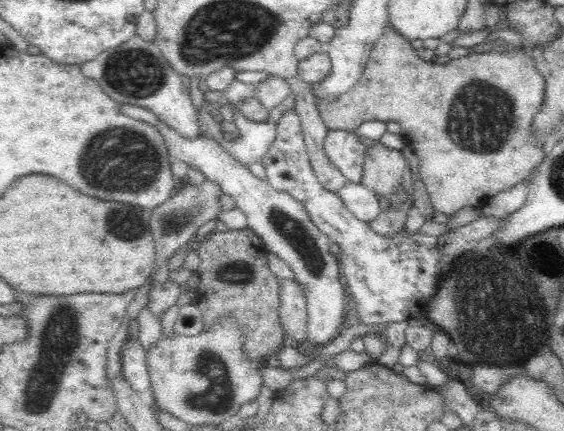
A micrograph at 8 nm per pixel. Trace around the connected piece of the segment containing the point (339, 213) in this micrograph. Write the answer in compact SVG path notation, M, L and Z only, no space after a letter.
M294 109L284 111L282 117L279 118L275 141L260 159L260 162L265 168L266 179L271 184L271 187L274 187L277 191L288 193L299 203L302 203L307 215L317 226L317 229L324 233L328 239L338 243L339 248L341 248L338 257L340 272L342 273L345 288L349 290L349 296L356 302L359 324L367 325L373 330L373 327L384 328L389 323L407 322L411 319L421 321L427 318L427 307L438 291L439 259L434 244L425 240L418 240L408 233L398 232L393 237L381 237L368 224L357 219L348 210L338 192L327 191L320 184L313 171L301 129L301 122Z

